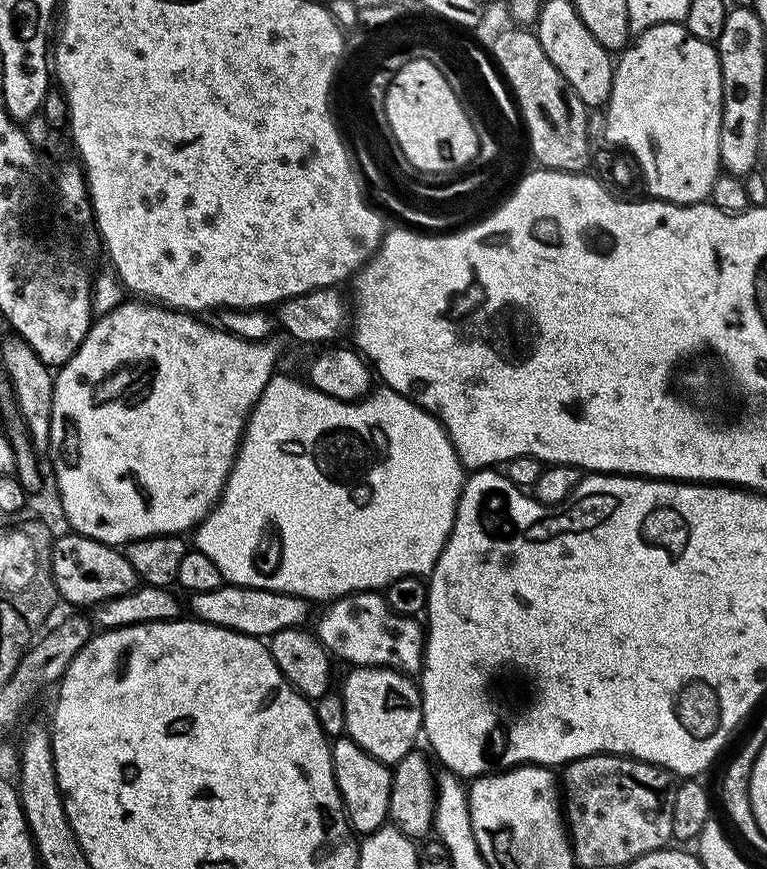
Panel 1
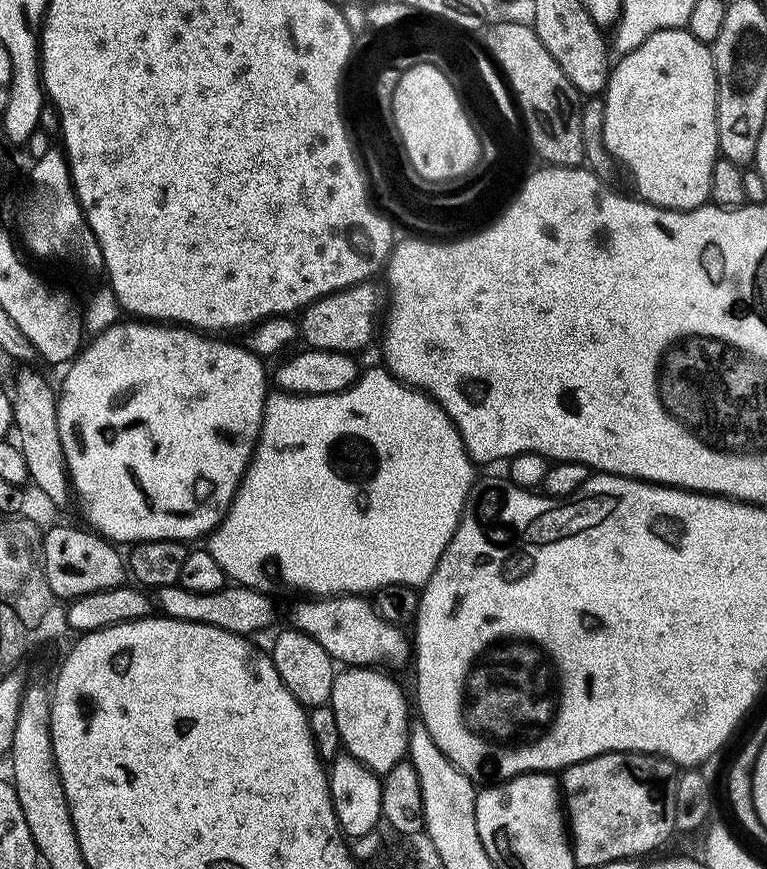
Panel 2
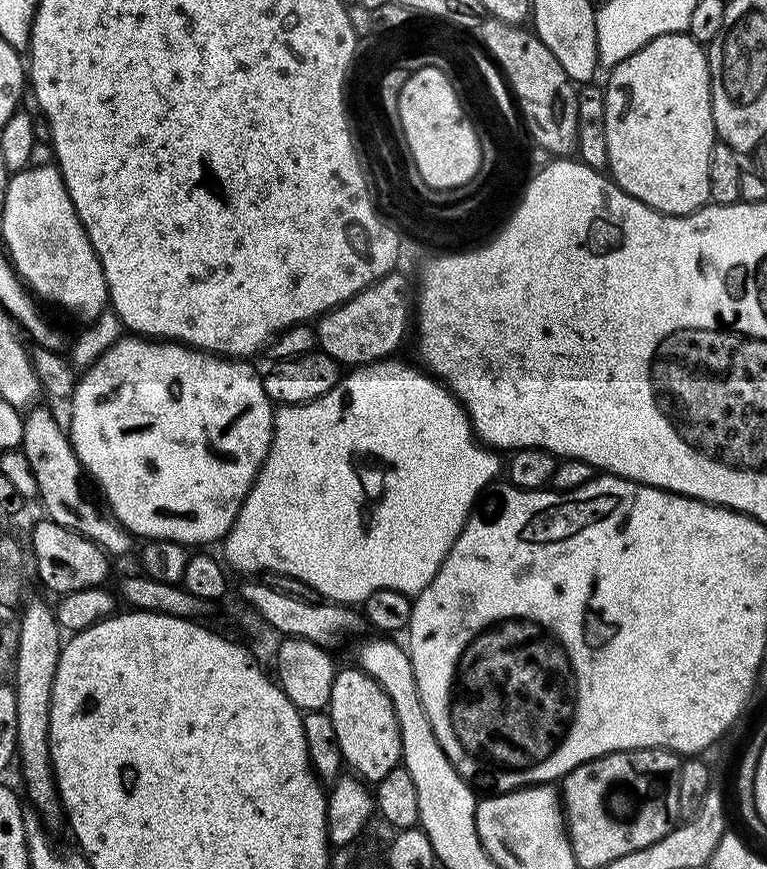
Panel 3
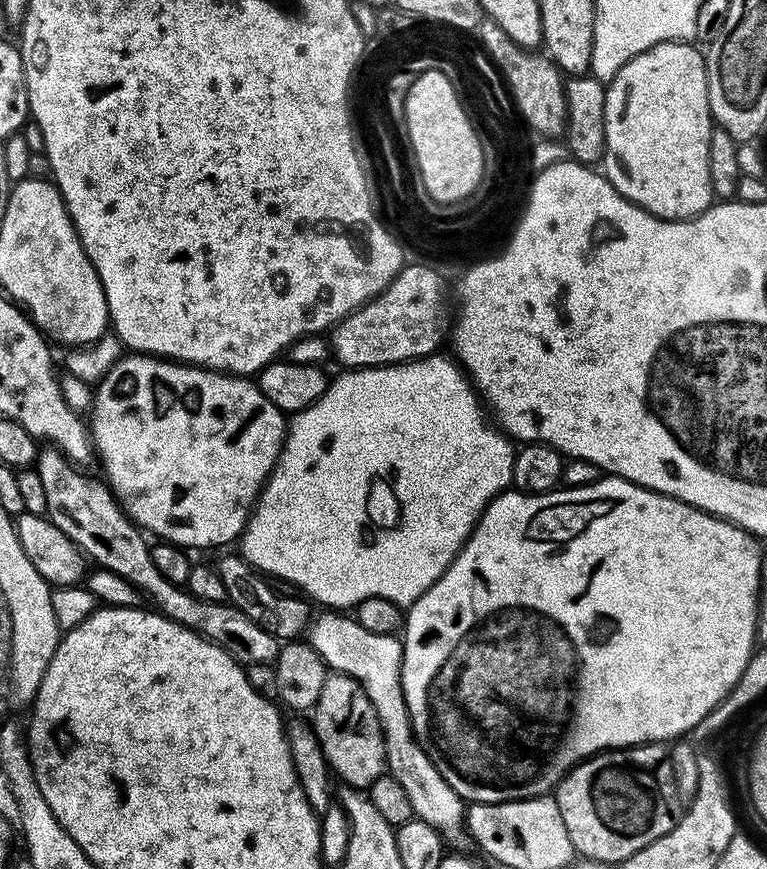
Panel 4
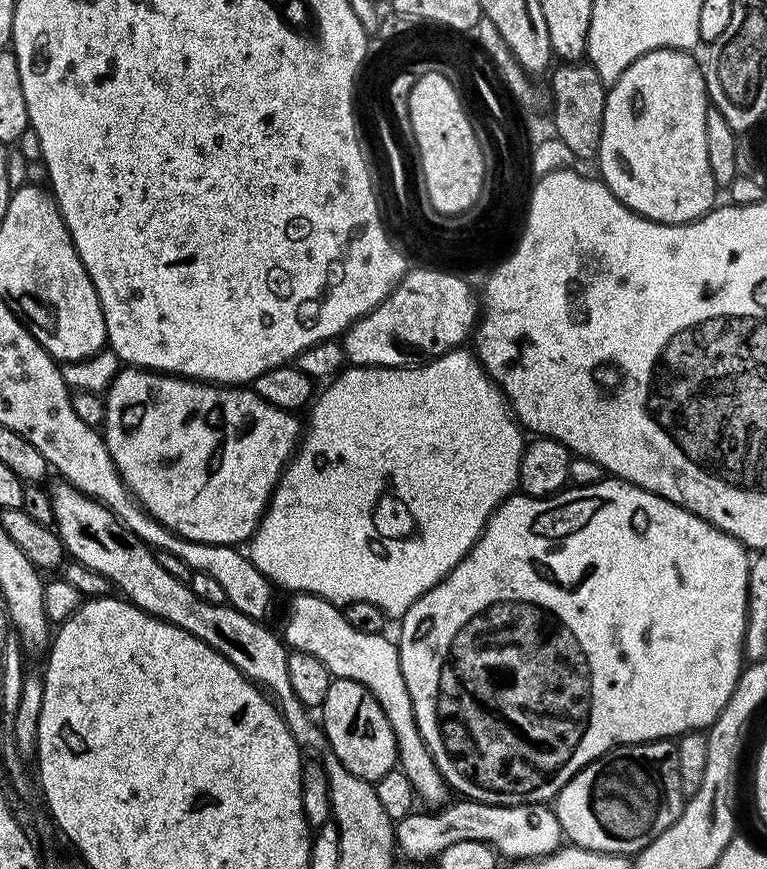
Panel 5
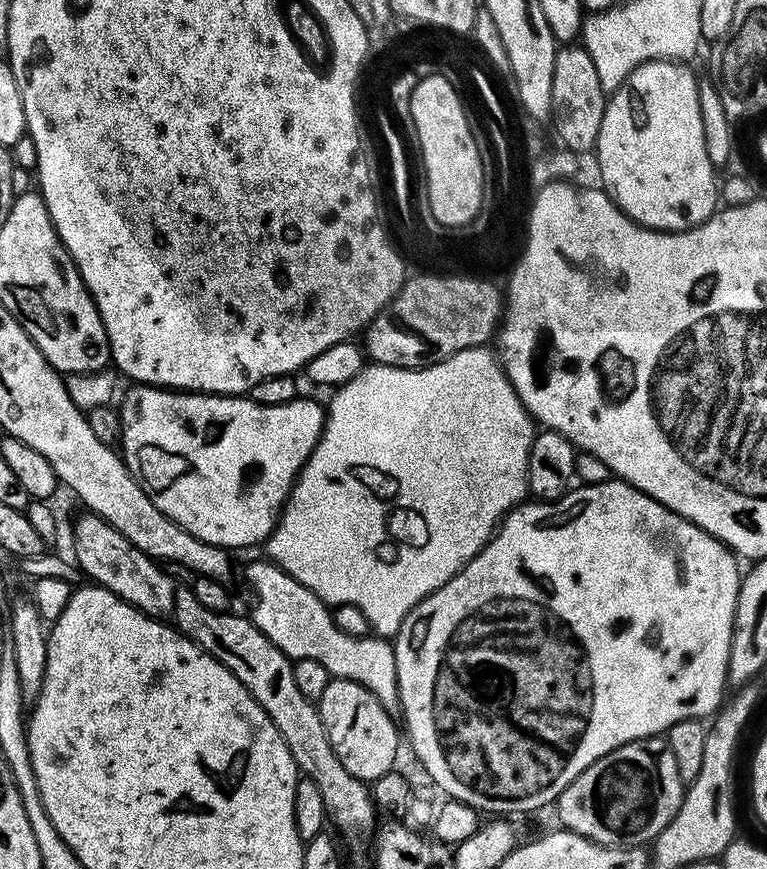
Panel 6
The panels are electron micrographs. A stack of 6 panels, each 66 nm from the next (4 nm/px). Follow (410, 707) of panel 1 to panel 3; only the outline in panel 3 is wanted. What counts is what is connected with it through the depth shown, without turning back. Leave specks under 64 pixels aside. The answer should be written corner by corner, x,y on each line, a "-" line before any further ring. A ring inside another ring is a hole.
359,667
337,671
327,711
343,763
352,767
349,769
359,779
365,782
381,780
401,763
400,727
392,700
380,689
380,683
369,678

